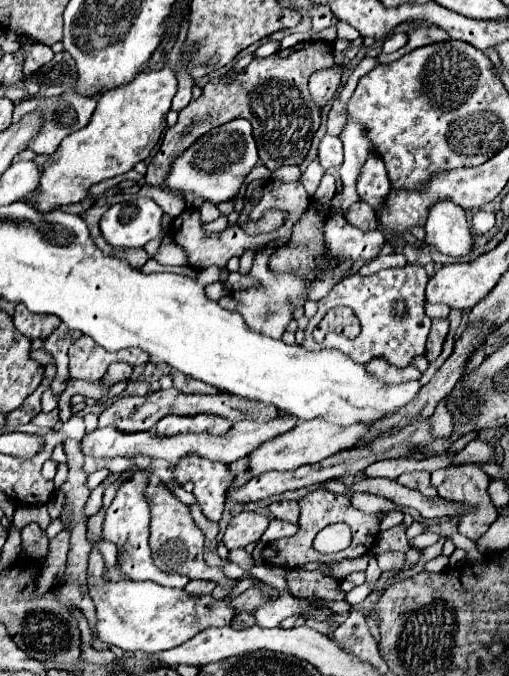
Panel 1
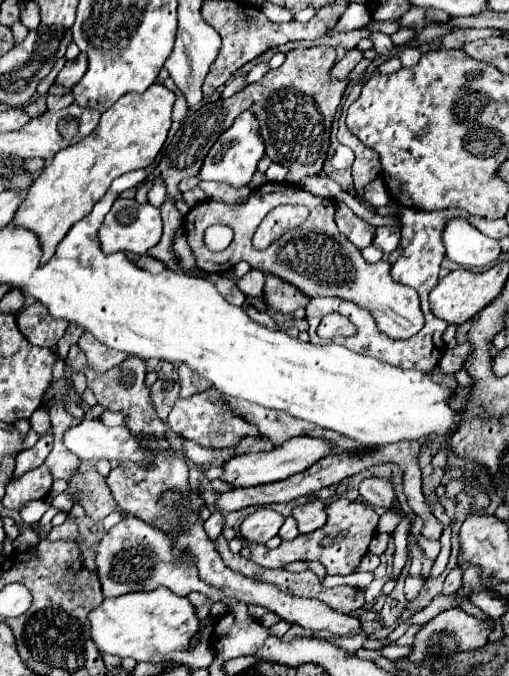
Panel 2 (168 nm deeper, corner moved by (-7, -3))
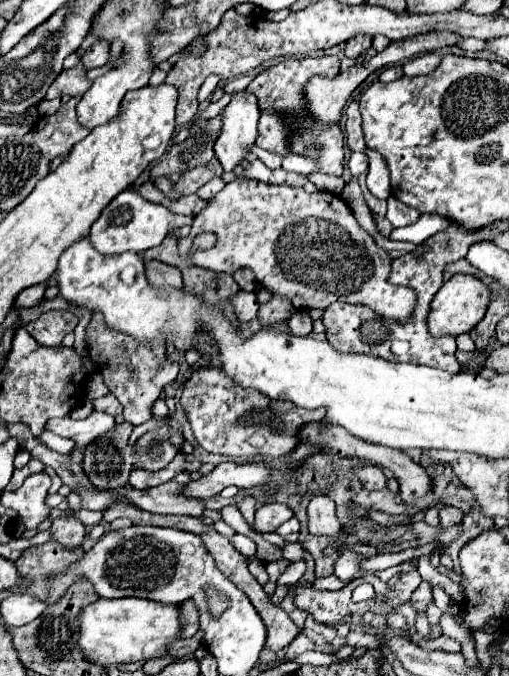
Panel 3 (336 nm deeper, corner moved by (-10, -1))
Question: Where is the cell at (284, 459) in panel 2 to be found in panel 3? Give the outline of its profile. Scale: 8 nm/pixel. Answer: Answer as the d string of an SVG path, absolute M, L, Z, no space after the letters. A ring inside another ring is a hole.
M220 463L208 475L186 483L182 489L182 495L190 497L190 499L206 501L206 499L218 495L228 485L252 487L252 485L260 485L260 483L268 481L270 475L272 475L272 471L264 463L246 463L246 465Z

